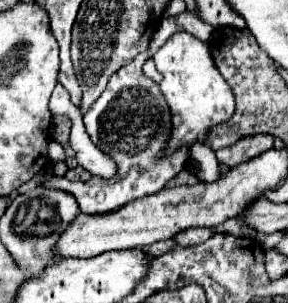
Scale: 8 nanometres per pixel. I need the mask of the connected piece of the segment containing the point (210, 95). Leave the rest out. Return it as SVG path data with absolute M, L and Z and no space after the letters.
M178 32L172 38L168 38L168 42L156 52L154 62L156 70L162 74L158 86L170 106L172 116L172 130L164 152L160 154L160 158L164 158L174 154L182 146L188 146L190 150L196 142L204 142L214 126L228 122L232 118L236 110L236 100L232 88L214 66L208 44L200 42L188 32Z

